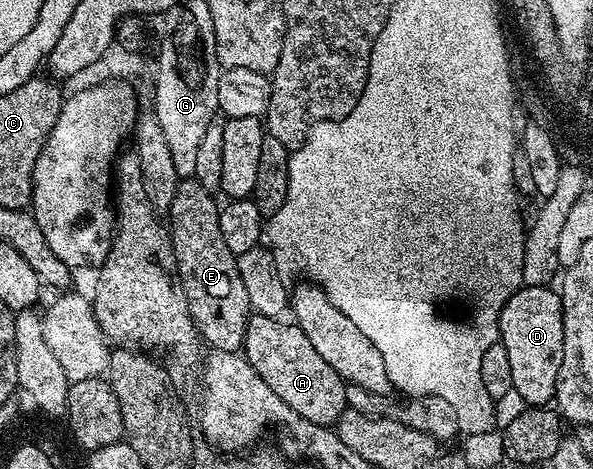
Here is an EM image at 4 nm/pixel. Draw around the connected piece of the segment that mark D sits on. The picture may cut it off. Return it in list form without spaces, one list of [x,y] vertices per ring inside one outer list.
[[[553,286],[518,288],[504,305],[498,318],[498,334],[508,353],[512,368],[512,385],[529,406],[541,407],[549,404],[554,397],[556,381],[560,373],[560,361],[564,357],[564,321],[562,320],[562,297]]]

